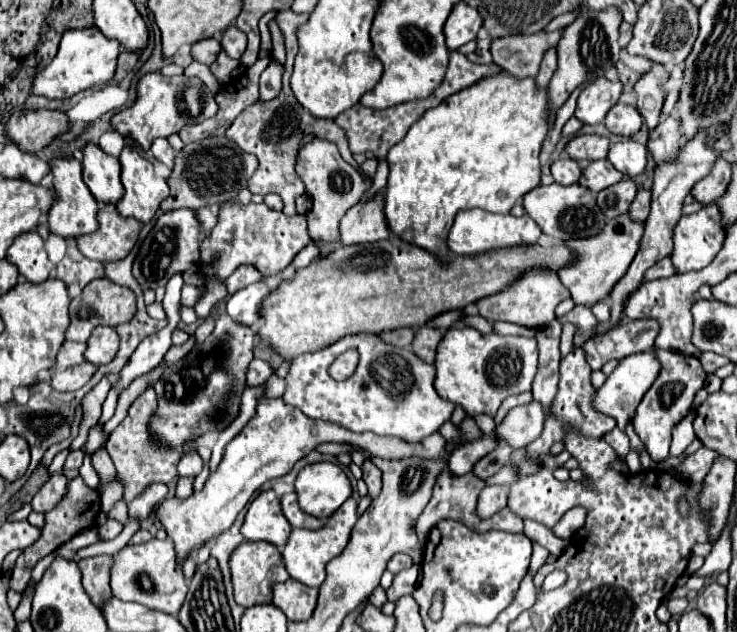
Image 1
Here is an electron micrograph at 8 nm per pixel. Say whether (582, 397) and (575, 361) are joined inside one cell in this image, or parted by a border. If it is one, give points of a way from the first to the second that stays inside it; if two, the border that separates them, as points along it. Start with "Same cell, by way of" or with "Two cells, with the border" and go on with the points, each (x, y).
Same cell, by way of (583, 396), (585, 382)

